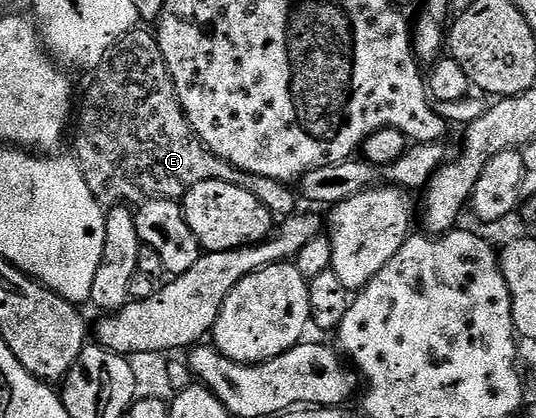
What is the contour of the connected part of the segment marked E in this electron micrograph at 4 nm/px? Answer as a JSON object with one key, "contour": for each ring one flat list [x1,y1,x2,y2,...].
{"contour":[[137,25,107,50,107,59,110,62,106,64,107,75,99,79,99,91,95,87,89,88,83,95,83,104,80,107,78,104,77,107,77,122,73,127,73,158,78,164,85,164,86,170,90,172,87,175,87,184,93,197,104,205,138,205,149,199,179,201,189,189,193,189,193,185,201,185,201,181,209,176,213,181,225,181,229,185,237,185,253,193,253,197,257,197,257,201,261,201,261,205,265,205,271,210,272,216,280,220,296,214,297,191,292,184,237,169,229,165,229,161,221,161,221,157,213,155,195,136,195,130,189,125,181,109,181,101,177,97,169,65,165,65,165,57,159,48,156,32,146,31,143,27,146,26]]}

